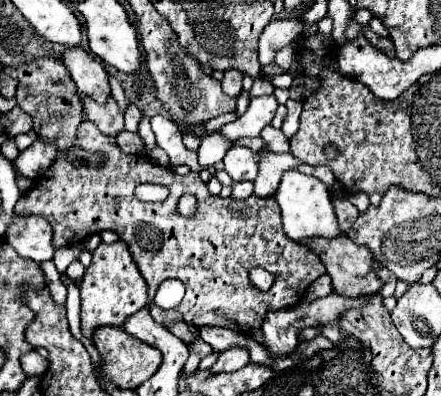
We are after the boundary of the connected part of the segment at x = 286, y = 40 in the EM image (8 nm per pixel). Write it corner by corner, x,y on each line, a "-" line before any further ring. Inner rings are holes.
299,18
269,22
259,38
259,62
261,62
261,66
273,64
277,50
283,46
291,46
293,38
299,36
301,32
303,32
303,22

